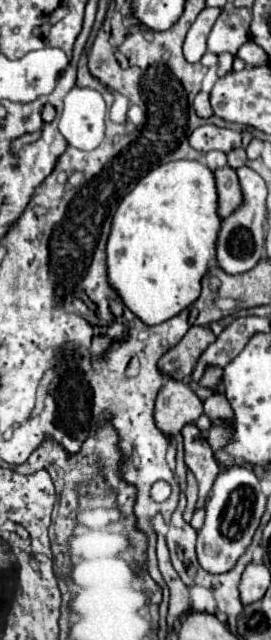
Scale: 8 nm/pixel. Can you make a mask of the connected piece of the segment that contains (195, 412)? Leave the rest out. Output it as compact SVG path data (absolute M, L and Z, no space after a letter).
M168 380L156 398L156 408L154 408L154 418L156 426L170 438L176 438L178 442L178 456L176 456L175 474L178 483L186 482L186 464L182 456L182 436L180 428L196 422L198 416L202 414L202 400L194 394L192 386L188 382L178 382L178 380Z

